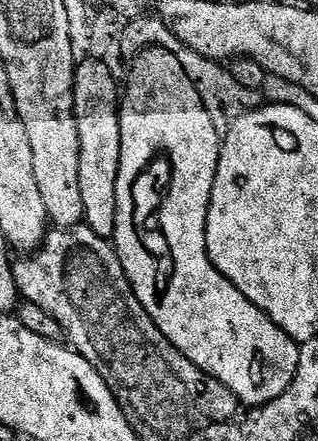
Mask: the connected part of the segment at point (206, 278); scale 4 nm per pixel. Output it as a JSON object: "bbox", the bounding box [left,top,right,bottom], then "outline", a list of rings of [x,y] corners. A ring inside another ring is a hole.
{"bbox":[112,50,300,409],"outline":[[[146,50],[138,55],[130,71],[130,84],[125,85],[120,99],[120,167],[116,181],[116,223],[112,238],[114,250],[124,265],[124,273],[148,317],[164,333],[167,344],[182,359],[192,361],[205,375],[211,375],[230,390],[239,404],[246,403],[253,409],[261,409],[280,397],[292,385],[296,369],[300,365],[300,347],[284,329],[277,327],[232,281],[228,281],[212,265],[206,252],[206,218],[212,197],[214,174],[222,152],[222,139],[212,125],[204,101],[196,85],[189,79],[184,65],[172,53],[162,50]],[[165,156],[172,173],[171,185],[156,216],[156,224],[162,235],[154,239],[154,251],[146,248],[136,227],[132,207],[132,189],[136,179],[154,159]]]}

